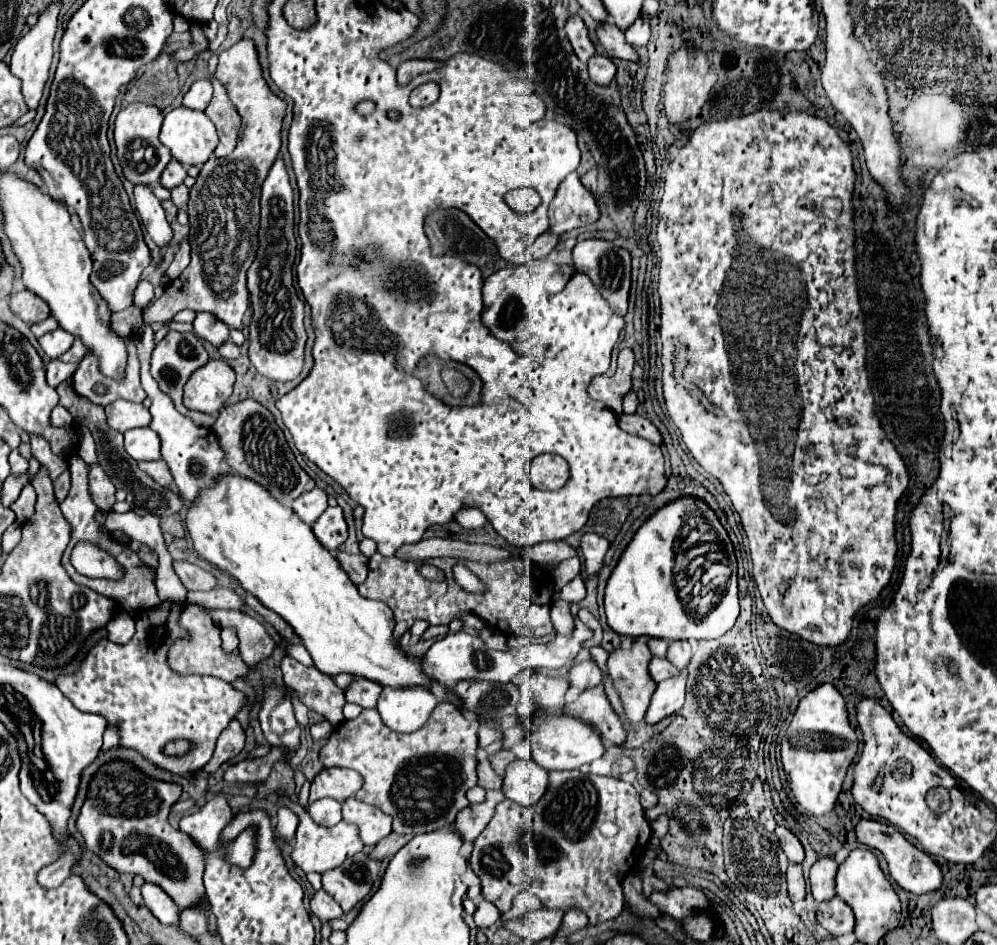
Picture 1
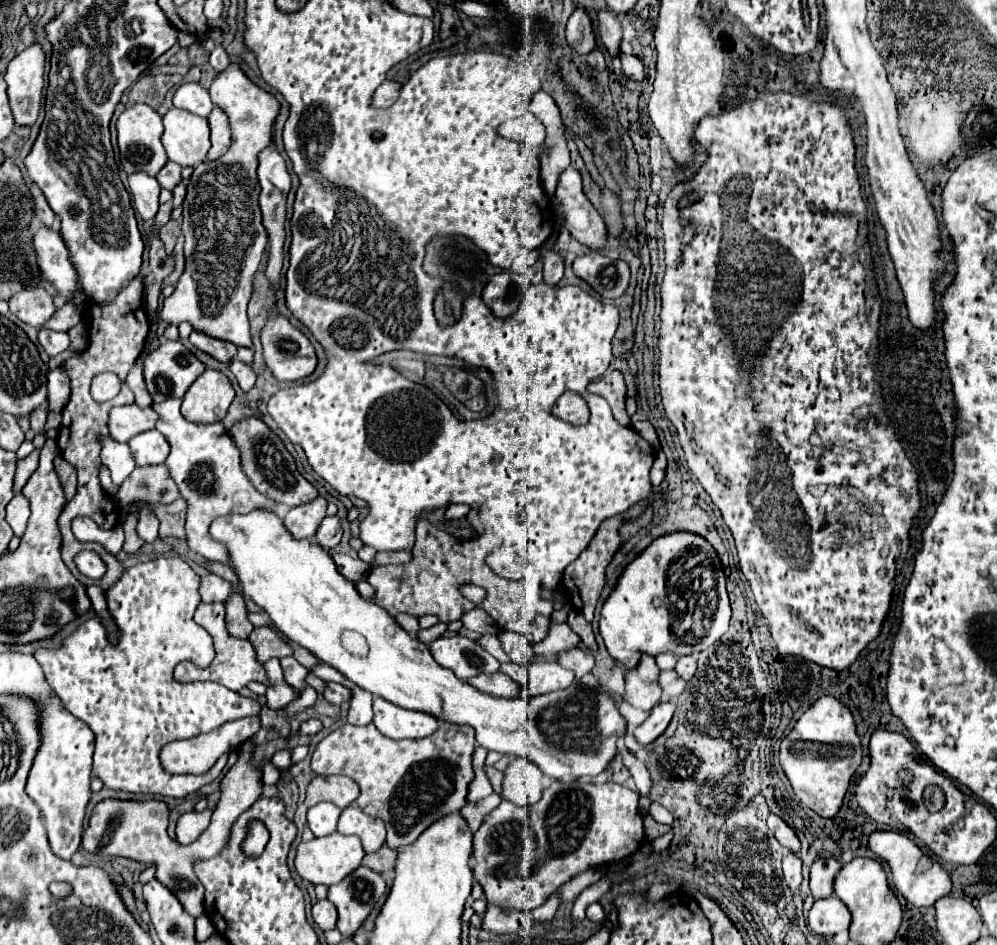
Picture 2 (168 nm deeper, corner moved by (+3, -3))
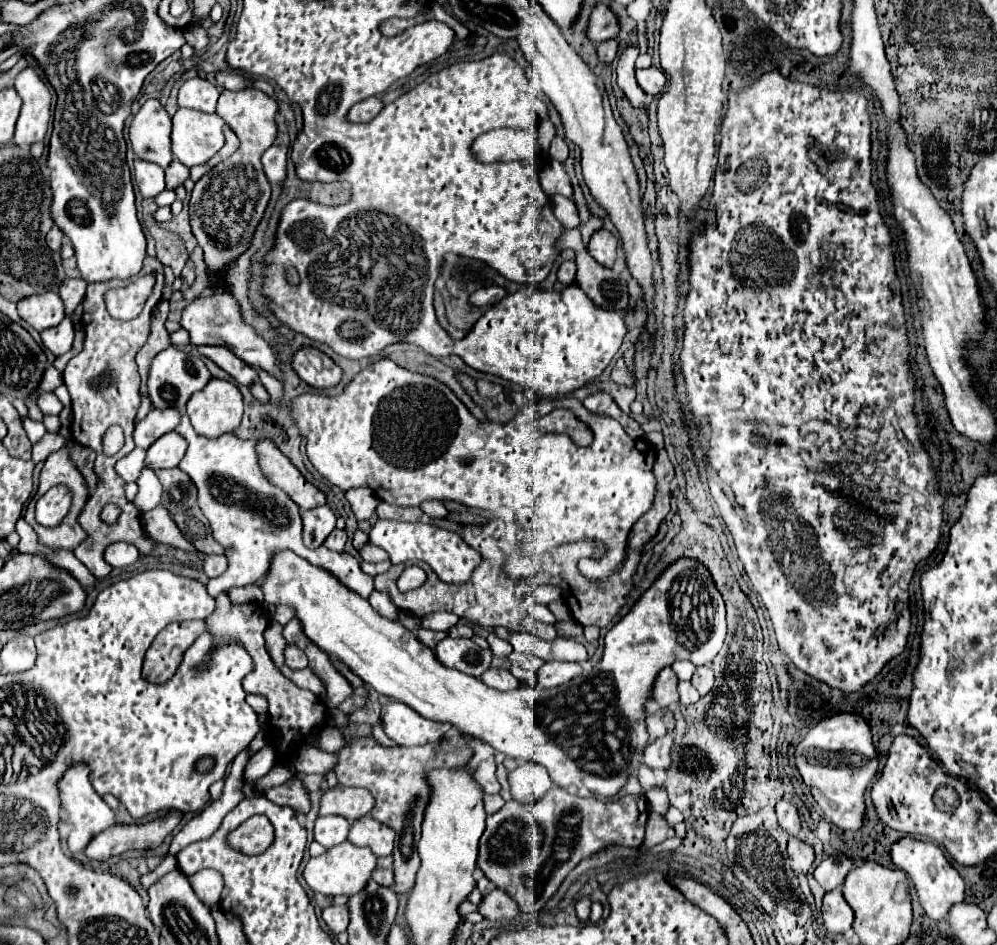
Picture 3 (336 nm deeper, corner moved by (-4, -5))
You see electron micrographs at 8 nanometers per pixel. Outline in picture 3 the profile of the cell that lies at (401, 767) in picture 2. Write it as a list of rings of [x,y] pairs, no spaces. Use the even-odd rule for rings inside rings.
[[[357,738],[351,740],[339,752],[339,762],[335,766],[335,774],[341,786],[359,786],[373,794],[375,808],[371,816],[385,826],[397,832],[395,838],[395,894],[409,894],[415,884],[415,874],[419,870],[419,854],[417,842],[421,838],[421,818],[427,806],[429,788],[425,782],[425,772],[431,768],[451,768],[463,766],[471,760],[473,750],[467,738],[449,738],[435,742],[435,746],[415,746],[415,748],[383,748],[375,742],[375,738]]]

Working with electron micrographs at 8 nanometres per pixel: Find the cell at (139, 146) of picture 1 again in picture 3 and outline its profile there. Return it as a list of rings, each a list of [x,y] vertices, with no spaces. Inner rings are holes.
[[[149,98],[135,114],[129,128],[135,158],[143,158],[147,162],[155,162],[167,168],[173,160],[169,136],[171,136],[171,116],[159,104],[159,100]]]

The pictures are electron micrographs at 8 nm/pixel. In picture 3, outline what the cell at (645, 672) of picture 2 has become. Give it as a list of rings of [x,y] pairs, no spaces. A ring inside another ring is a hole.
[[[663,668],[659,672],[659,676],[655,680],[655,686],[653,686],[653,700],[661,708],[669,708],[673,702],[679,700],[677,682],[679,682],[679,678],[675,676],[675,672],[671,668]]]

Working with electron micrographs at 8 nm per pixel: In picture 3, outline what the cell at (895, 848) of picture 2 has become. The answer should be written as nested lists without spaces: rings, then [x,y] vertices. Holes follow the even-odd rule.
[[[905,836],[893,844],[891,858],[893,858],[893,864],[899,870],[905,870],[905,874],[911,878],[919,894],[919,902],[931,920],[943,920],[953,904],[965,900],[965,882],[959,876],[959,872],[949,864],[949,860],[945,858],[943,850],[937,844]]]

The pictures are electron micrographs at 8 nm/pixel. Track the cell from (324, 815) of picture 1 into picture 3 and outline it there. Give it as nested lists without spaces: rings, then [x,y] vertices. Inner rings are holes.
[[[319,816],[315,820],[315,828],[313,828],[313,838],[325,846],[325,848],[333,848],[341,842],[347,840],[351,824],[345,818],[339,816]]]

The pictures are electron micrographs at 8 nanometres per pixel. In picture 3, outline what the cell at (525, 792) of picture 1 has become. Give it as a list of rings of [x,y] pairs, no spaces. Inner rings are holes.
[[[523,762],[509,772],[509,784],[513,800],[521,804],[537,802],[551,788],[547,770],[535,762]]]

